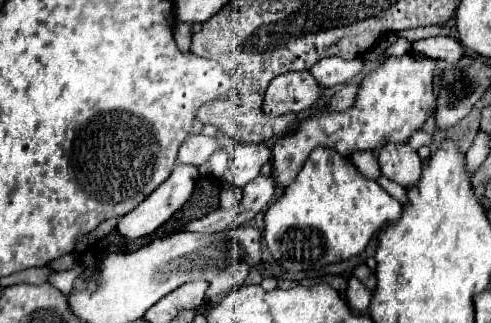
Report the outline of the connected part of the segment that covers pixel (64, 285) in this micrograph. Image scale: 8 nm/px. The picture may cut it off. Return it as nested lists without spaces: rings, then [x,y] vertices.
[[[64,270],[64,272],[50,272],[48,282],[58,288],[62,294],[68,296],[68,292],[72,292],[72,284],[76,280],[76,272],[74,270]]]

